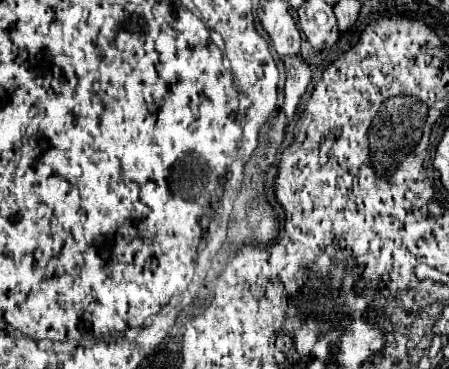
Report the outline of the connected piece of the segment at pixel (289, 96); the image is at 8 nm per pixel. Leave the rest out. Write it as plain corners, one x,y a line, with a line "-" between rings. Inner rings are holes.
300,56
284,60
286,64
286,86
284,86
284,106
282,112
286,118
294,118
298,112
298,104
310,84
310,68
304,64

